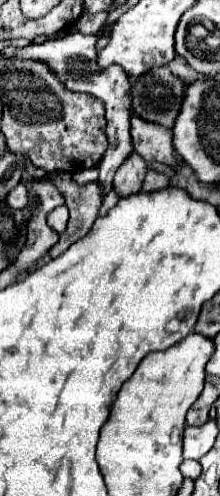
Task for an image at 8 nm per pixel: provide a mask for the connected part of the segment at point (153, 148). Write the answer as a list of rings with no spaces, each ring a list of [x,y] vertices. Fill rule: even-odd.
[[[132,114],[132,142],[134,150],[146,158],[146,162],[160,162],[166,166],[172,166],[176,162],[174,146],[172,146],[172,130],[166,126],[152,124],[138,114]]]

